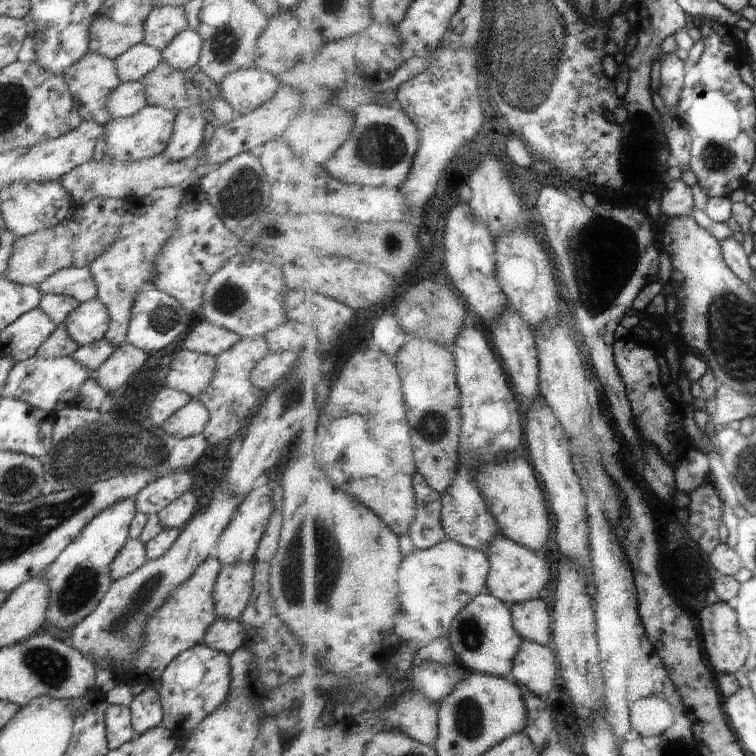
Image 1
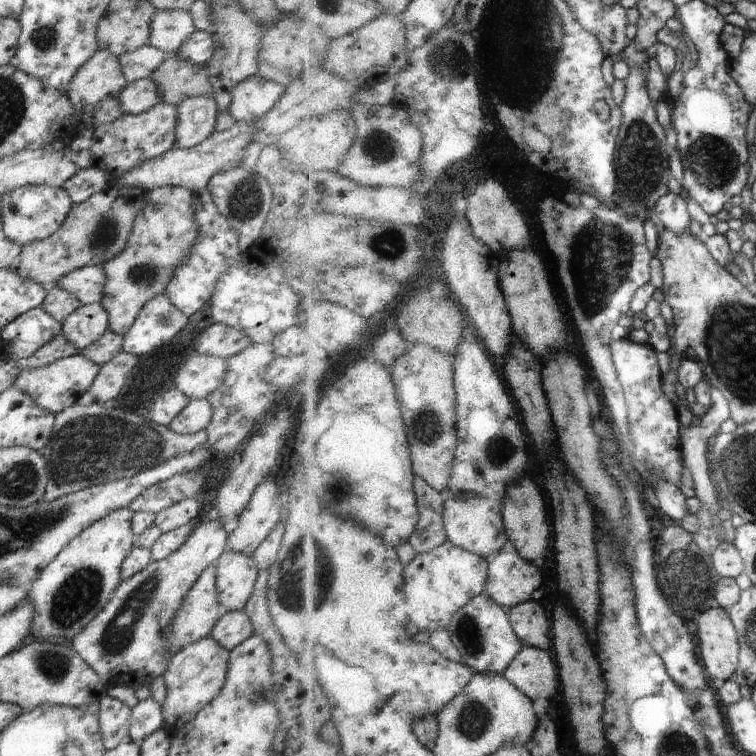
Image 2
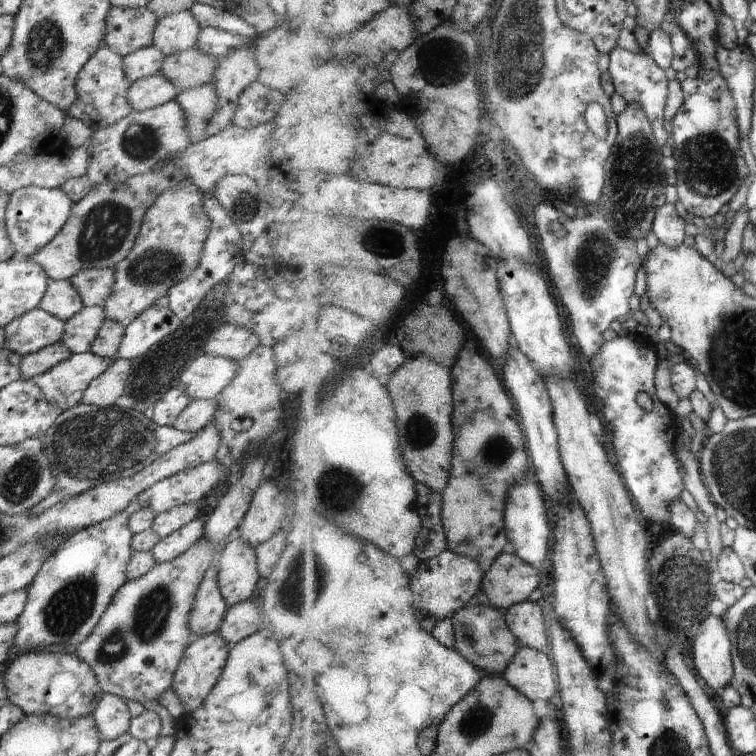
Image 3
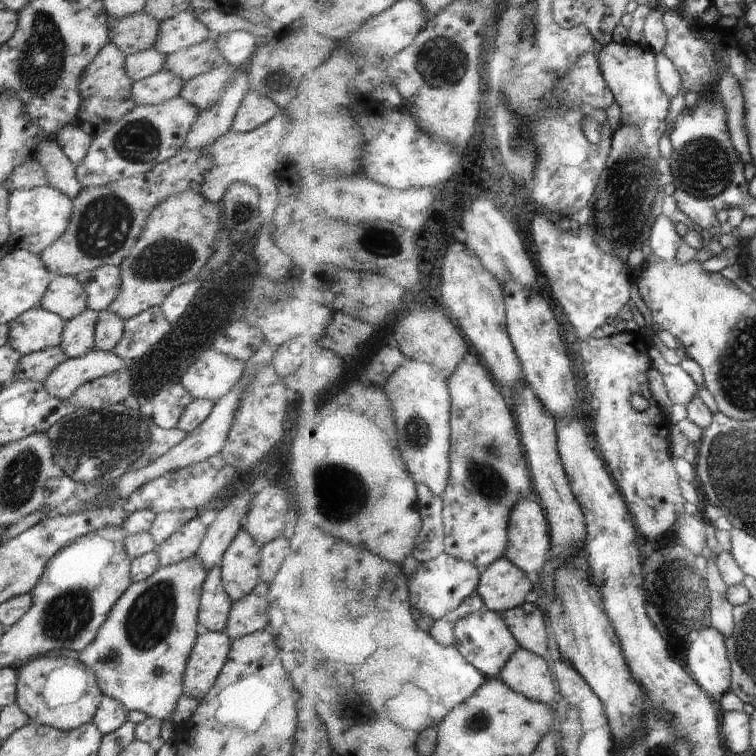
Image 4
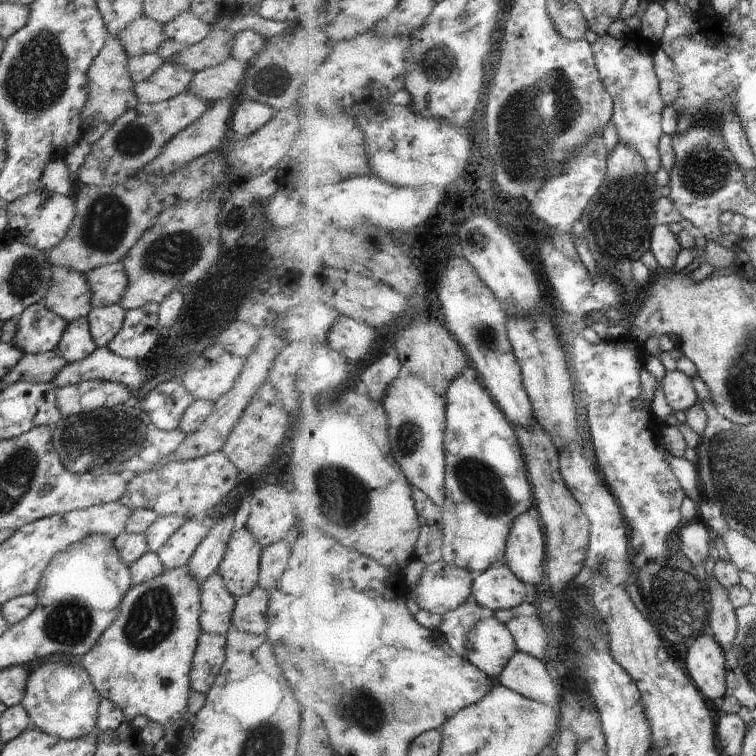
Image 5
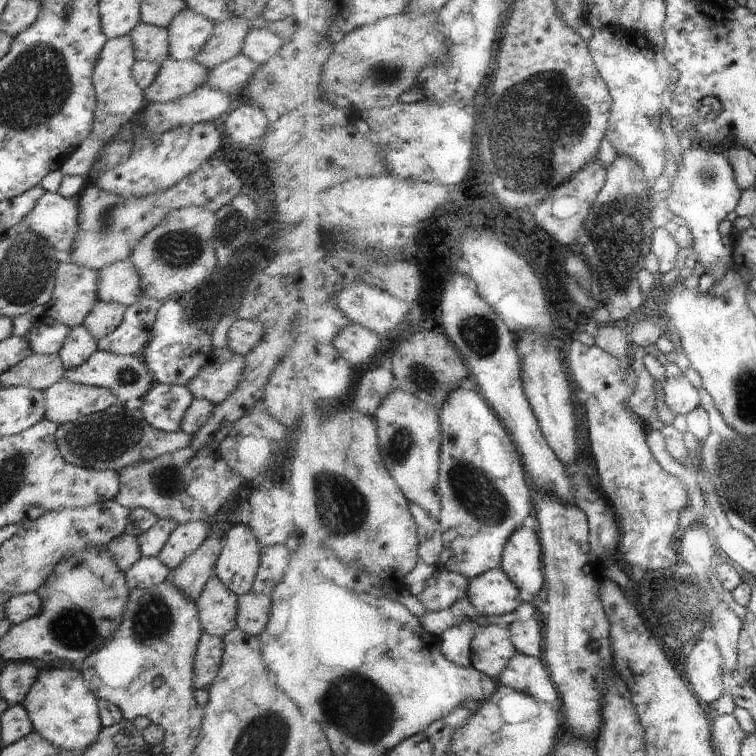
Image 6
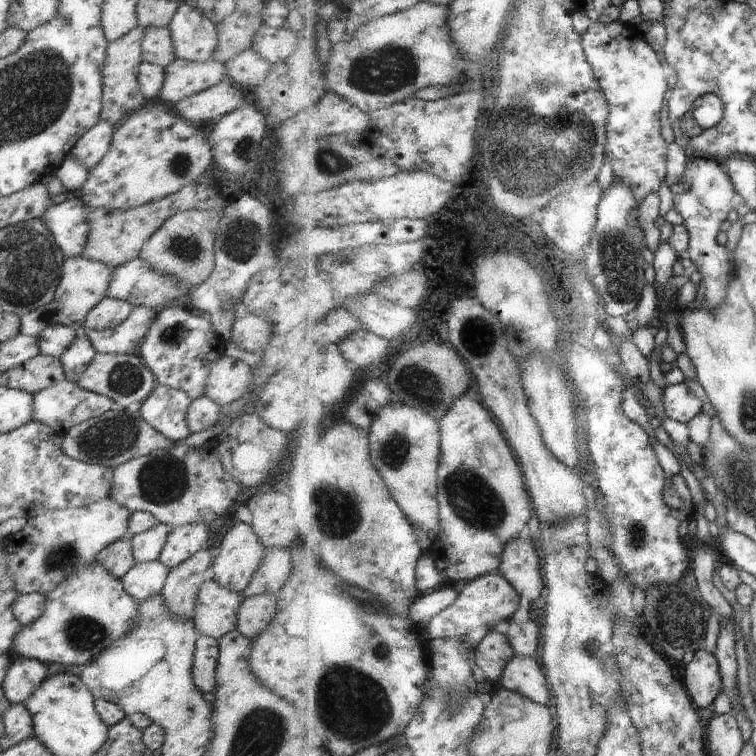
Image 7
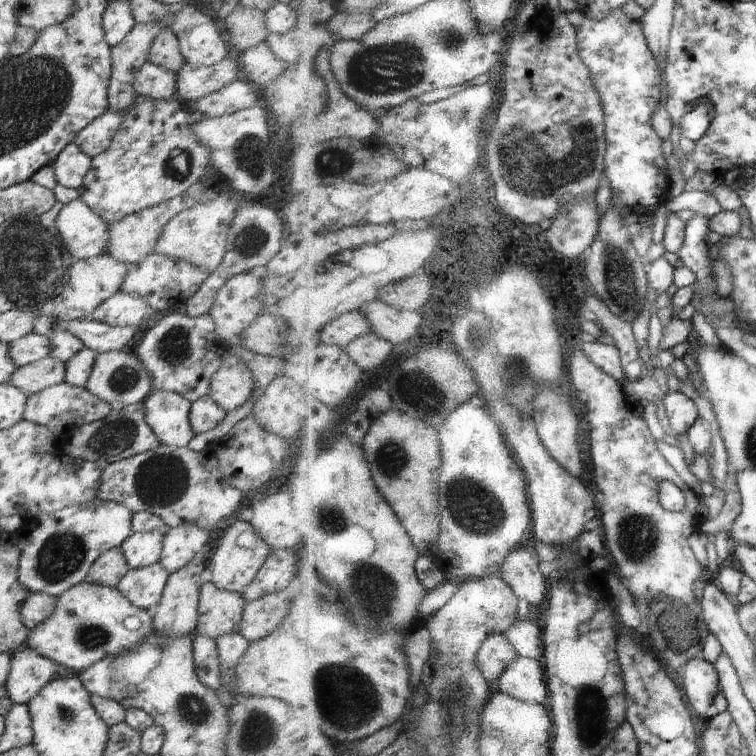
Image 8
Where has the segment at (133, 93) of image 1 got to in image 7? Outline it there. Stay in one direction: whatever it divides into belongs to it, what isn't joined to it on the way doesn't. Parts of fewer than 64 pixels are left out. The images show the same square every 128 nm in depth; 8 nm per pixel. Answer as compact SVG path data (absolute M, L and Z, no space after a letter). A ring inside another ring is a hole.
M176 59L164 68L164 84L156 100L172 106L184 98L220 84L226 76L224 64Z

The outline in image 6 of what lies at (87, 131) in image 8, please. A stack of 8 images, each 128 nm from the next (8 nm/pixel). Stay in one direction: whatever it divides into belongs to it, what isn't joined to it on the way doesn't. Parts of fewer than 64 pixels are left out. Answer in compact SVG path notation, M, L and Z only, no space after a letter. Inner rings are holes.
M90 136L86 138L60 168L63 175L88 177L105 144L102 140Z

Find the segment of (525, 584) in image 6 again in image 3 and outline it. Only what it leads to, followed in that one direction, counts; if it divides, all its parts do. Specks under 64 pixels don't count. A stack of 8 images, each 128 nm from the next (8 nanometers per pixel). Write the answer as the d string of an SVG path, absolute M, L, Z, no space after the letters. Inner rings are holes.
M528 482L528 484L518 484L512 490L512 495L507 508L506 524L509 528L509 538L511 541L511 550L522 558L528 565L539 568L542 562L548 556L548 546L552 540L552 528L548 522L548 510L546 502L538 484Z

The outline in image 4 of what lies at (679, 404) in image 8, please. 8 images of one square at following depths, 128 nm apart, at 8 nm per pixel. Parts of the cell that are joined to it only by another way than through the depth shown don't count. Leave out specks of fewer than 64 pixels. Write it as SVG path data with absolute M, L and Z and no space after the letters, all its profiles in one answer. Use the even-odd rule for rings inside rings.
M666 362L666 364L660 364L658 370L664 372L671 402L688 406L700 390L694 377L681 364L670 365Z

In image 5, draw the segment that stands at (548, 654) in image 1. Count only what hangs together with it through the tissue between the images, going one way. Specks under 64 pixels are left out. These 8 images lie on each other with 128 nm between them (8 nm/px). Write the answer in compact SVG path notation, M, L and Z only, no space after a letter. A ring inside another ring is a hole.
M519 651L498 682L523 696L556 706L563 694L554 680L542 660Z

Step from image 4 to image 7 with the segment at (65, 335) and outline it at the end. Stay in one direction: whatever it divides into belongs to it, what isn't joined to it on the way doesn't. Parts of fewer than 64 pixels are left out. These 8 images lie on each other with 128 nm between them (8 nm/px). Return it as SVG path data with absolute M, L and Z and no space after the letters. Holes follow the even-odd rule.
M78 330L70 348L67 348L64 354L60 356L66 379L76 383L78 376L86 370L96 353L90 340Z

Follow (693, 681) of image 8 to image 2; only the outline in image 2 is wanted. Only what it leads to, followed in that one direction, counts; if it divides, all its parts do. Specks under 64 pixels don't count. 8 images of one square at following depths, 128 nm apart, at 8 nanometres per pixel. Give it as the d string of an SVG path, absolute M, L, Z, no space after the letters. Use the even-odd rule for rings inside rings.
M722 606L706 611L698 620L700 654L711 680L724 680L724 682L736 676L738 668L741 667L741 637L730 616L730 612Z

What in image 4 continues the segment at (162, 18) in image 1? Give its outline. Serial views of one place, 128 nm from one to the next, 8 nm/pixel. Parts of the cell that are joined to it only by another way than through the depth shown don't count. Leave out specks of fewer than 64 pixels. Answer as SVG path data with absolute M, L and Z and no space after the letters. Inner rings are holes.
M190 10L160 21L159 24L158 39L153 48L164 56L218 37Z

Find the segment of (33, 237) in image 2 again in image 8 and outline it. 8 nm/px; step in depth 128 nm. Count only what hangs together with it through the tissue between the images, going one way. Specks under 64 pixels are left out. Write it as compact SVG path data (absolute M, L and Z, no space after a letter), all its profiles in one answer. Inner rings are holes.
M82 199L64 204L55 223L65 248L78 260L104 255L108 244L108 224L92 212Z

